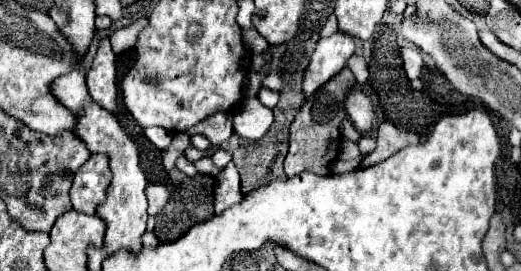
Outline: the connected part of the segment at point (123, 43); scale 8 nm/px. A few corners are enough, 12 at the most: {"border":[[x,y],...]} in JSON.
{"border":[[139,19],[127,27],[109,33],[115,53],[135,47],[135,39],[147,19]]}

